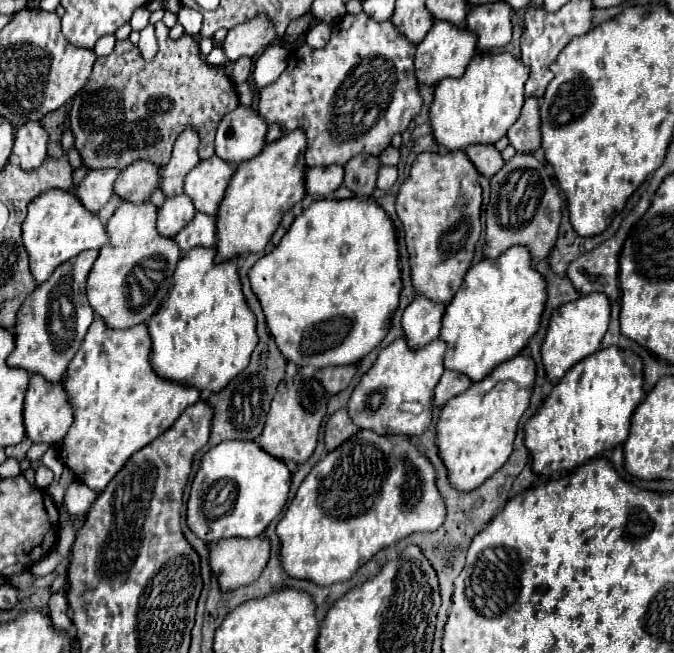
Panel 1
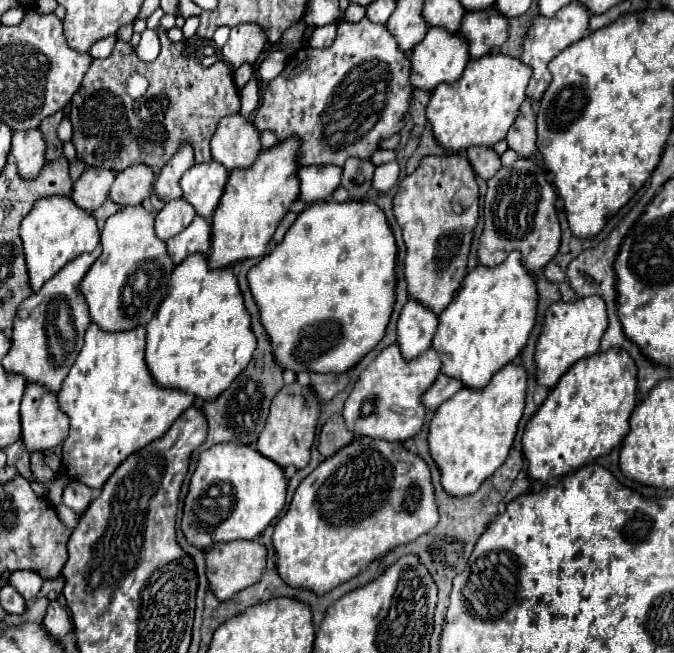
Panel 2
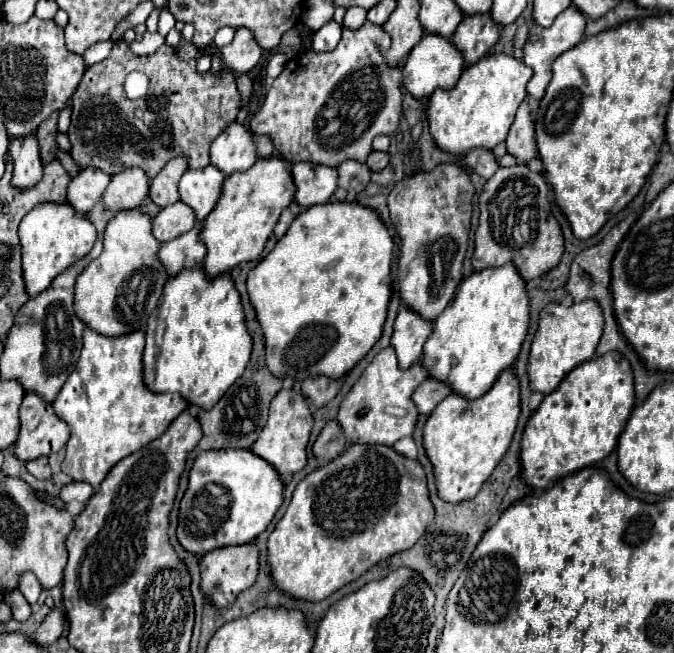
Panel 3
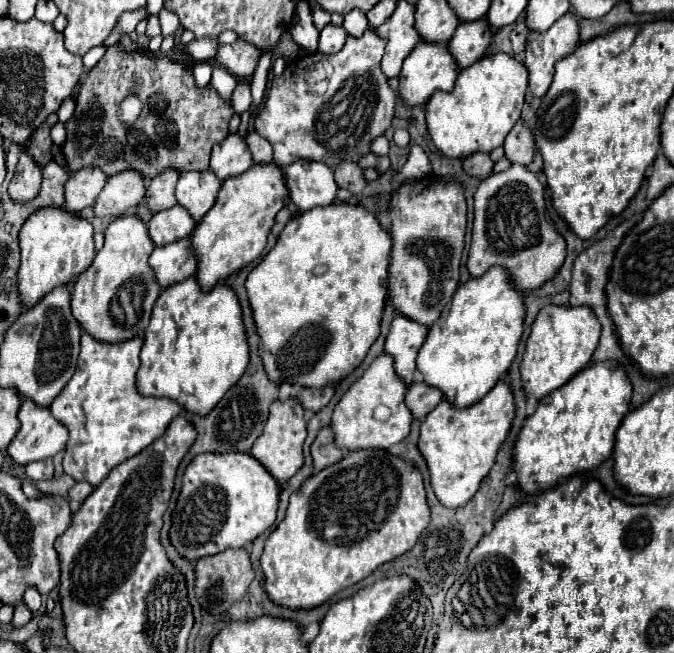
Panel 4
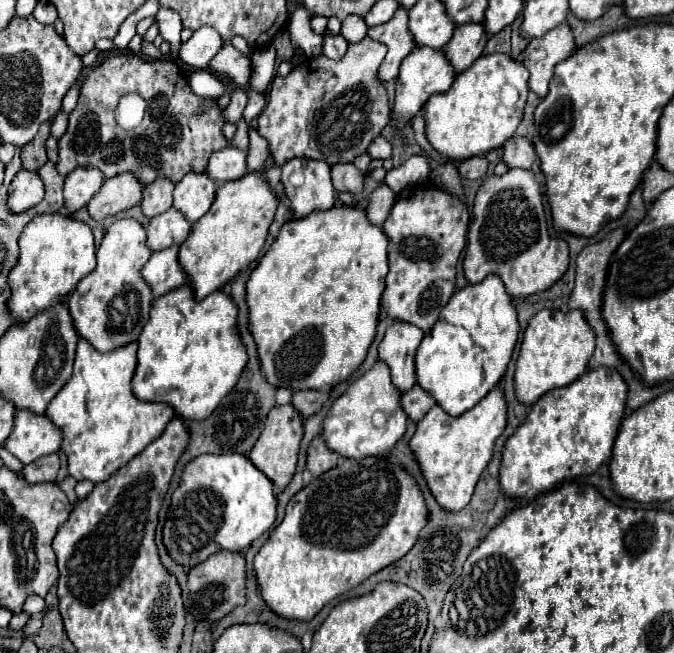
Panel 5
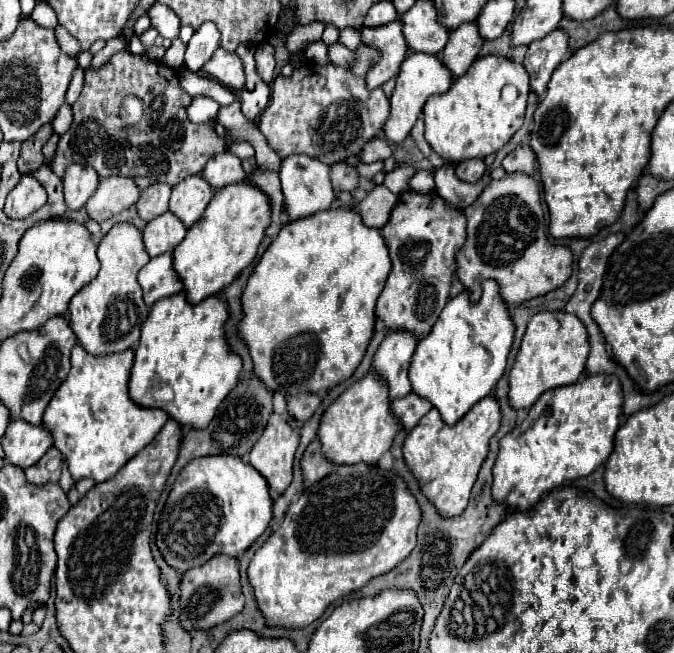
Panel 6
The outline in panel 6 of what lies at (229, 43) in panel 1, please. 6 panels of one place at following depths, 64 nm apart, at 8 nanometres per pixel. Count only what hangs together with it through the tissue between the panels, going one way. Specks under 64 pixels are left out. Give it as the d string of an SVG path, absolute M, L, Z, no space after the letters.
M218 48L212 58L204 64L202 68L208 76L216 78L220 84L224 84L230 90L240 92L246 84L246 74L244 74L244 66L242 60L236 52L226 52L222 48Z

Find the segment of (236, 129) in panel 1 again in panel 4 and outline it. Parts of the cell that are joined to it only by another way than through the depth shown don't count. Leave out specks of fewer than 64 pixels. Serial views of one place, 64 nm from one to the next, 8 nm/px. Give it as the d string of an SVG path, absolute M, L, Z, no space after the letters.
M238 132L228 134L228 138L220 142L220 146L214 146L210 154L210 168L220 180L238 176L246 172L252 164L254 160L246 138L242 138Z

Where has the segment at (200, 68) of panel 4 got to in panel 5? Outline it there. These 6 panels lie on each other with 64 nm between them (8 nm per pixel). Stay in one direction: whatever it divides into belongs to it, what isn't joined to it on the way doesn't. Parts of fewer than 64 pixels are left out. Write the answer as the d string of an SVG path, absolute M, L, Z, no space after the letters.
M208 68L194 70L188 76L188 84L190 84L192 92L198 96L208 96L208 98L220 98L222 96L222 84L218 82L218 78Z

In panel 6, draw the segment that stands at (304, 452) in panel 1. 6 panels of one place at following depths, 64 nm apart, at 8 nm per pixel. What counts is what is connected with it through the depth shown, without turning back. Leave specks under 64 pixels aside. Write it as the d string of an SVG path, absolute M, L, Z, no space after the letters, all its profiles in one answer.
M284 412L284 414L272 414L268 426L262 432L262 438L250 450L250 464L266 478L270 490L276 494L282 494L292 482L292 464L298 442L300 442L300 426L288 412Z

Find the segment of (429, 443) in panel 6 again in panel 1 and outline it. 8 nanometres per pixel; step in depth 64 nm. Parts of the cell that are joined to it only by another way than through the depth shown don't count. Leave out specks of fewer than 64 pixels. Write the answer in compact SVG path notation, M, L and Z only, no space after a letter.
M520 352L518 356L502 362L484 380L474 382L470 390L454 396L440 414L438 450L448 466L448 478L456 490L474 490L496 470L504 466L512 452L518 422L530 404L534 390L536 364L532 356Z

